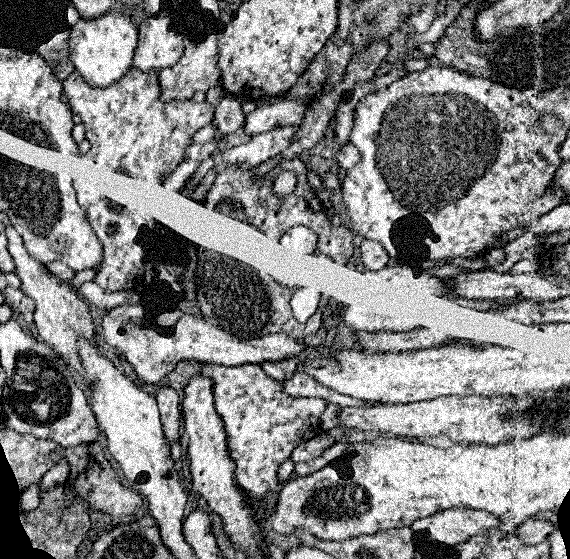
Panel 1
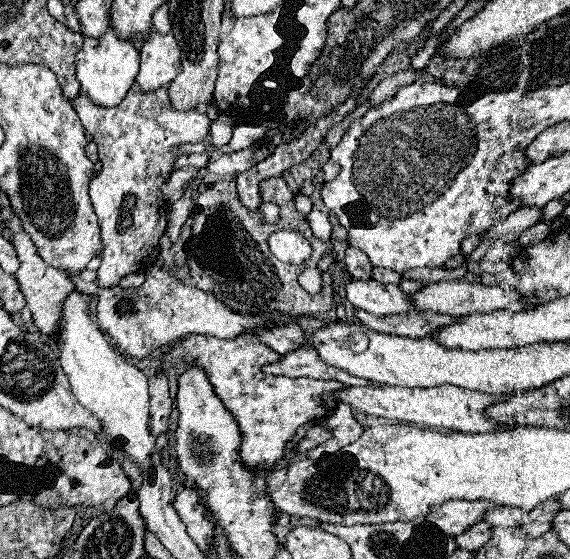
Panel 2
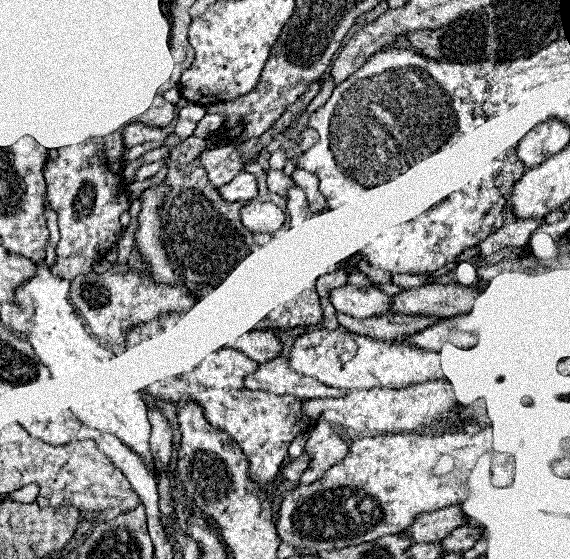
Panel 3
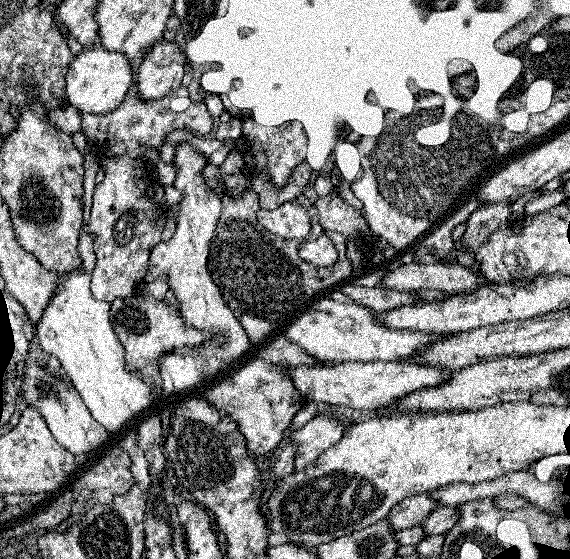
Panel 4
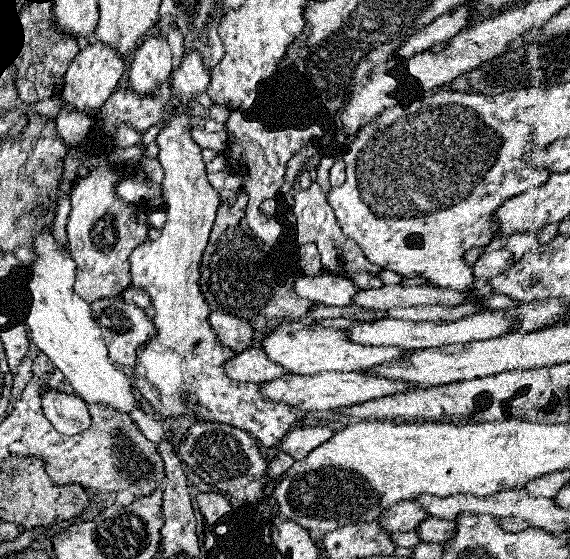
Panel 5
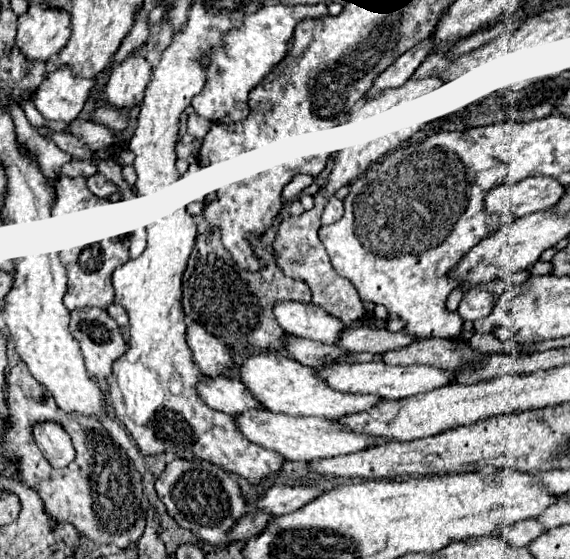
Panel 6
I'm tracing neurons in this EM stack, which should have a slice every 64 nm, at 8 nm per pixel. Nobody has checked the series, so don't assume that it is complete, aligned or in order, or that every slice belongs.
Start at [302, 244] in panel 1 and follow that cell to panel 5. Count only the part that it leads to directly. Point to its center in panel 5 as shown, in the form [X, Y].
[315, 221]

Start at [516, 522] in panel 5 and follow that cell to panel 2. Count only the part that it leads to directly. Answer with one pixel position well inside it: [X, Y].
[538, 521]

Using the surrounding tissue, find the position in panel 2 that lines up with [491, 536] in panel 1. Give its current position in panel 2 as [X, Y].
[504, 522]

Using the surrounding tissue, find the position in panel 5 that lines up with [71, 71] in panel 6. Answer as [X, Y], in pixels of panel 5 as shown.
[97, 55]

